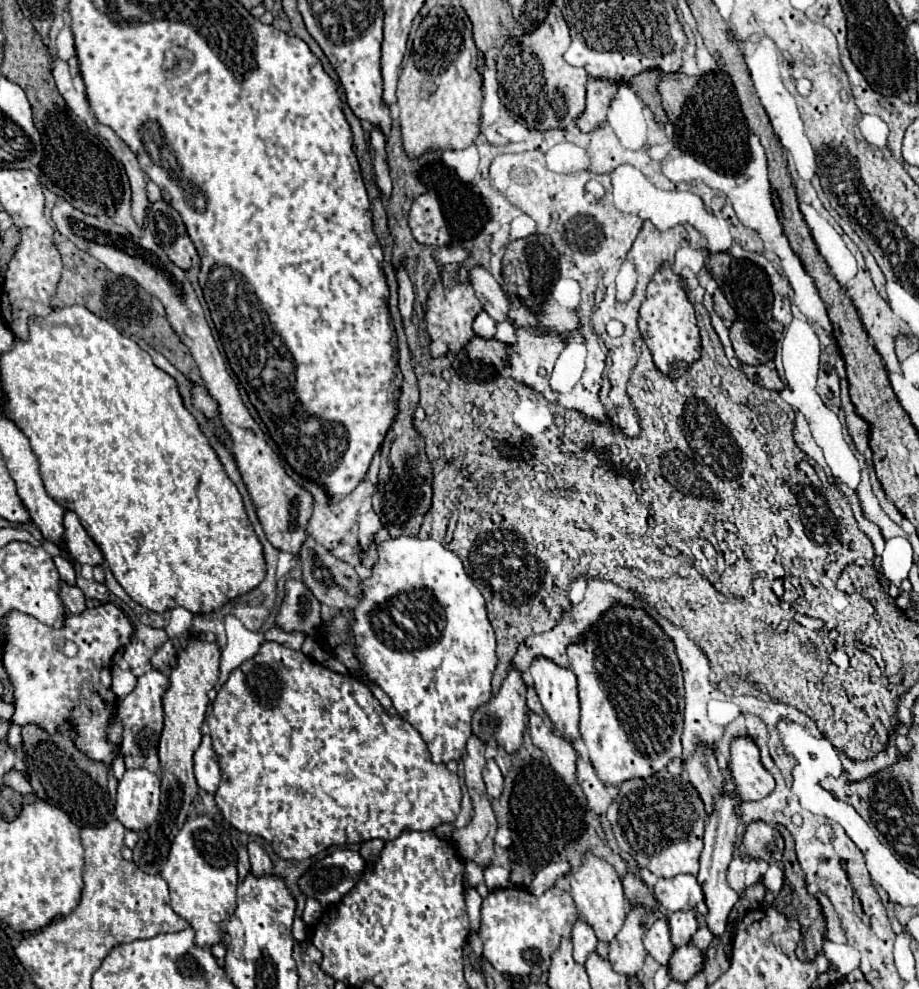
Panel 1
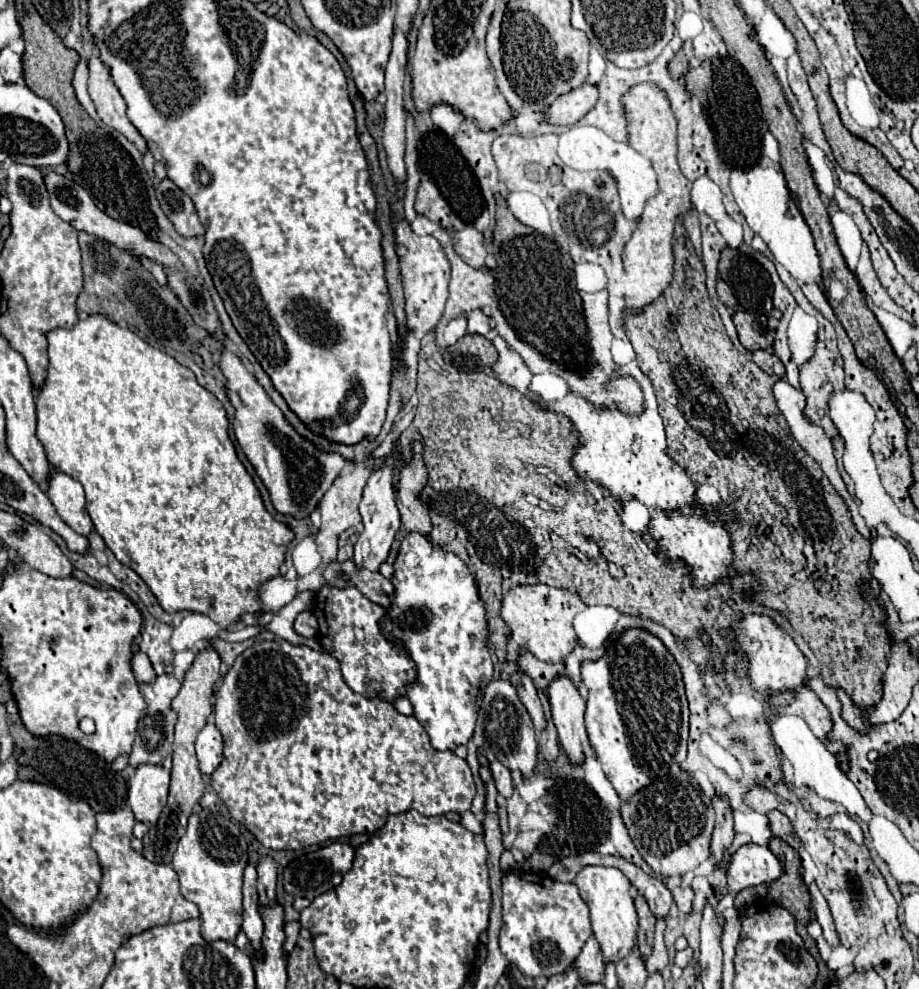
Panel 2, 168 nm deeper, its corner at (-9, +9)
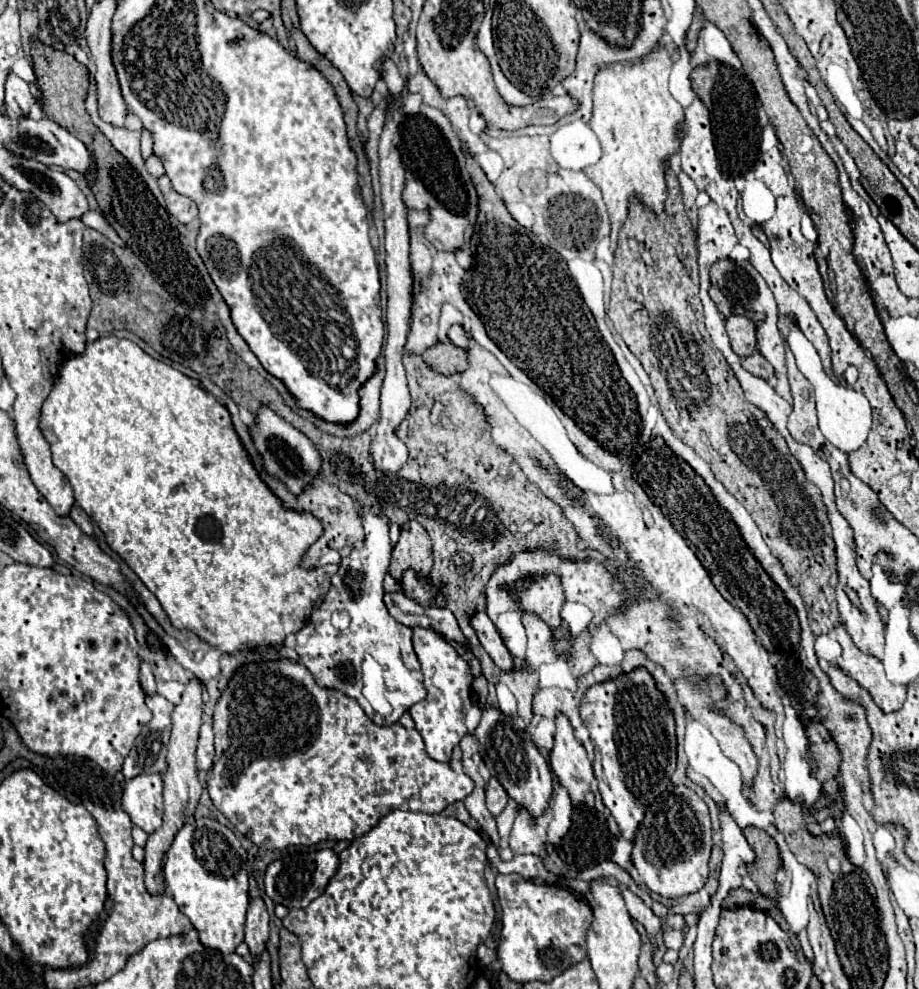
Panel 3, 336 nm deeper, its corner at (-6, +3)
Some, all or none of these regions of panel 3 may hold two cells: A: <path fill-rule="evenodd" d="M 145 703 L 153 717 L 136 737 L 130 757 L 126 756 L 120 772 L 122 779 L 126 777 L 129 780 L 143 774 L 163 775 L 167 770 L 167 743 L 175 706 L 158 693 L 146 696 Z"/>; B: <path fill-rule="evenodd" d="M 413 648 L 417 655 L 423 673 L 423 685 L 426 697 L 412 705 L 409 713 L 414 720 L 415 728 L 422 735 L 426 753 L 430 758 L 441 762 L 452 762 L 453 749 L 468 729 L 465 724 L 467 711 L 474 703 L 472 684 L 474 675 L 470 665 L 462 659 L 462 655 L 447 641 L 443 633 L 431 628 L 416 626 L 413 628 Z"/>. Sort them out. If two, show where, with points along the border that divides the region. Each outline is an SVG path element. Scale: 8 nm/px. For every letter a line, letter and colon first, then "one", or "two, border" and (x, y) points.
A: one
B: one

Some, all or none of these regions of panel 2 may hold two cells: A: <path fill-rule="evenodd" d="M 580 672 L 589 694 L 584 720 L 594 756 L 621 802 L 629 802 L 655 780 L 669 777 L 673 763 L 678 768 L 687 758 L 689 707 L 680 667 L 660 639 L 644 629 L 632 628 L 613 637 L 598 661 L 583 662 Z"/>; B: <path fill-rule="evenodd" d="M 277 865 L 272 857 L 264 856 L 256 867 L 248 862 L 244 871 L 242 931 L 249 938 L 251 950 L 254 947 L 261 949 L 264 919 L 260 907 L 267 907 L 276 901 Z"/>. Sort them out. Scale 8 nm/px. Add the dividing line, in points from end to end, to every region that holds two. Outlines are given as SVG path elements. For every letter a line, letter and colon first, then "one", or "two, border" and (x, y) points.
A: one
B: two, border (256, 867), (257, 903), (260, 906)

